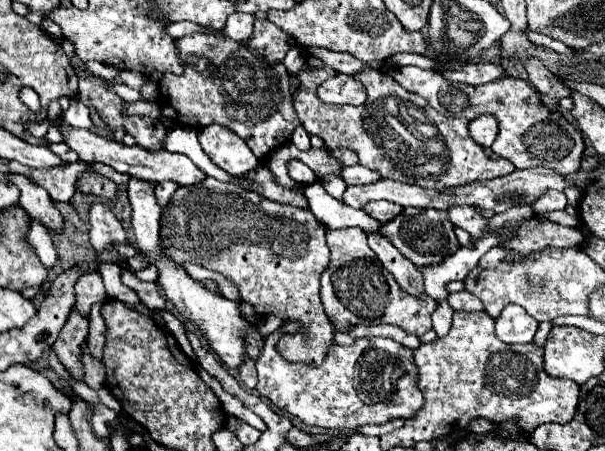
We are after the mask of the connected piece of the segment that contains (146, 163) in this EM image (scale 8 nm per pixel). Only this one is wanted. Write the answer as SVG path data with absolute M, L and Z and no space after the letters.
M62 129L62 135L66 137L66 143L80 155L80 161L84 163L104 163L110 165L112 169L116 169L118 173L126 173L130 177L136 179L146 179L146 181L176 181L178 185L192 185L192 183L200 183L200 179L204 179L206 175L182 153L170 153L170 151L146 151L138 145L128 147L124 143L114 141L112 137L100 137L88 129Z

